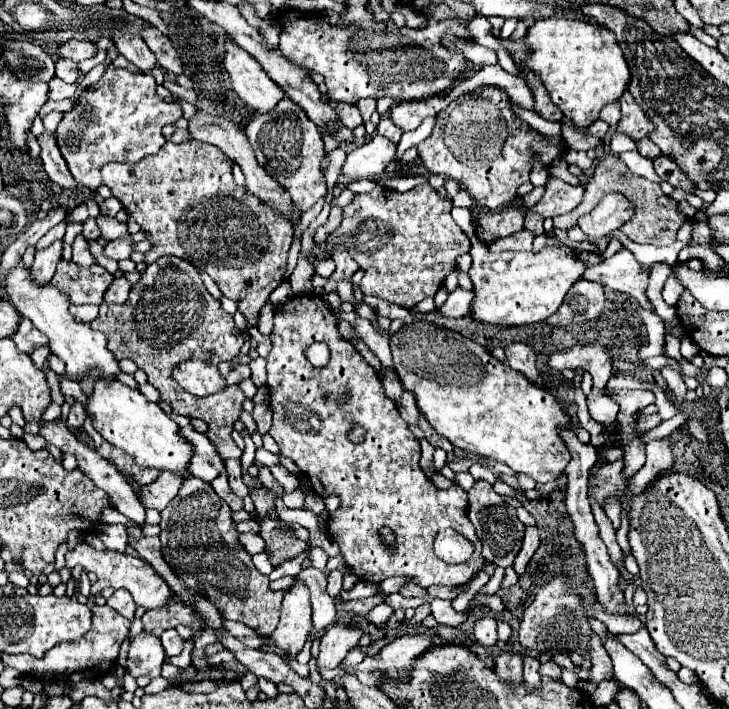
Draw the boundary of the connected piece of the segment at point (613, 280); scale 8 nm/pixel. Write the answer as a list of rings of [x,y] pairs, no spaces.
[[[626,248],[616,252],[612,258],[602,260],[602,264],[598,264],[598,266],[590,266],[584,272],[586,280],[600,282],[602,286],[608,286],[612,290],[630,294],[644,309],[655,312],[651,303],[645,298],[648,276],[650,276],[650,268],[640,266],[636,262],[634,254]]]

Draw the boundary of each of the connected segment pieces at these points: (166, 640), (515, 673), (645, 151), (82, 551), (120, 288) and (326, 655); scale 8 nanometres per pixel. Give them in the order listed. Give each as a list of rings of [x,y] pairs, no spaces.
[[[166,630],[162,636],[162,646],[164,646],[164,652],[166,656],[178,656],[182,652],[182,646],[184,646],[184,640],[178,636],[176,630]]]
[[[504,650],[496,658],[496,670],[508,684],[522,682],[522,654],[510,650]]]
[[[648,138],[638,140],[638,142],[636,142],[636,146],[638,146],[638,152],[640,152],[642,156],[646,156],[646,158],[656,158],[656,156],[660,156],[658,146],[656,146],[654,142],[650,142]]]
[[[80,542],[72,552],[66,554],[66,568],[72,570],[74,566],[82,566],[86,572],[94,572],[96,574],[96,582],[92,584],[92,594],[98,594],[98,592],[102,592],[108,586],[112,586],[114,590],[124,588],[124,590],[128,590],[132,594],[136,606],[142,606],[146,610],[162,608],[162,606],[166,606],[172,600],[172,590],[154,572],[154,568],[148,562],[144,562],[140,558],[134,558],[130,554],[118,554],[114,550],[98,552],[92,546],[88,546],[86,542]]]
[[[122,276],[122,278],[114,278],[114,282],[110,284],[110,288],[104,294],[106,302],[114,302],[114,304],[124,304],[128,300],[132,284]]]
[[[338,622],[338,624],[330,626],[326,630],[326,634],[322,636],[318,664],[324,668],[336,668],[346,658],[350,648],[354,648],[358,644],[362,634],[364,632],[356,624]]]

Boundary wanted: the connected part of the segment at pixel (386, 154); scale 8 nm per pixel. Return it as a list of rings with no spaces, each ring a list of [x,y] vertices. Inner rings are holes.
[[[376,134],[368,144],[348,154],[346,164],[342,168],[342,176],[352,180],[380,176],[394,158],[396,158],[396,144]]]

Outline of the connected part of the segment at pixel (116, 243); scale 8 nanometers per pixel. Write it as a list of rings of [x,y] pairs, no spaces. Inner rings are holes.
[[[124,236],[124,238],[112,240],[108,246],[104,246],[104,254],[112,260],[126,260],[134,252],[134,244],[136,242],[132,242],[130,236]]]

